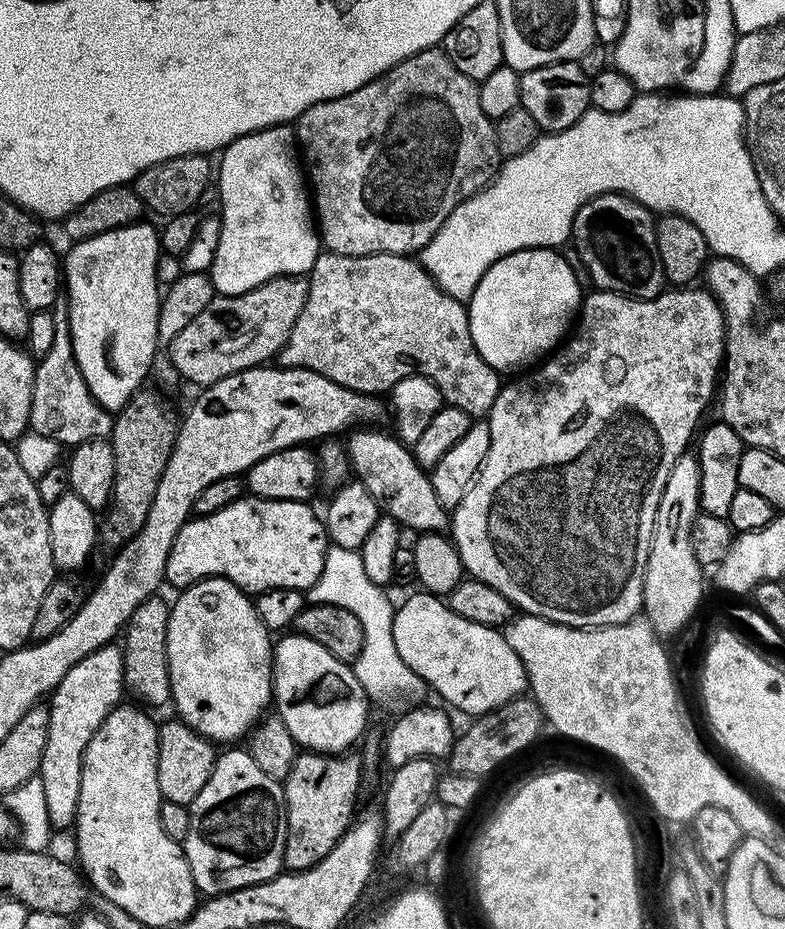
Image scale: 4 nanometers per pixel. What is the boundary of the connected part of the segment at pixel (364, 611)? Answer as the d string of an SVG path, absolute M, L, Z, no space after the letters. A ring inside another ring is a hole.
M329 547L324 565L322 566L322 574L318 578L318 582L314 582L314 586L307 589L306 596L311 603L314 604L333 604L334 606L342 606L346 610L350 610L350 614L354 614L354 618L358 618L358 622L362 622L362 630L364 631L364 645L362 646L362 654L358 654L354 671L358 682L364 687L365 693L373 701L376 700L412 700L408 702L416 702L423 692L426 692L426 685L422 678L418 678L418 674L414 674L414 670L410 670L410 666L406 666L406 662L402 662L402 658L398 654L398 646L394 646L394 634L392 633L392 614L394 604L388 601L388 596L381 585L370 582L366 570L362 567L362 558L359 551L355 548L337 548Z

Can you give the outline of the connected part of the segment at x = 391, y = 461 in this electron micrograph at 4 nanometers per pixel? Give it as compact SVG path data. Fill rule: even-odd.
M364 426L347 437L348 462L355 479L370 490L370 498L378 502L381 513L405 529L413 528L416 534L444 532L450 524L450 512L438 502L431 475L413 458L409 445L401 442L391 431L376 431L380 430Z

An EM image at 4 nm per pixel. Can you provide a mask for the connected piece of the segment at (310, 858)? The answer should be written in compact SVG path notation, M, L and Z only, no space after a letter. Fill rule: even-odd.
M301 751L290 774L282 781L288 823L284 851L287 871L301 872L322 862L352 825L358 812L356 795L360 792L362 773L361 757L352 755Z

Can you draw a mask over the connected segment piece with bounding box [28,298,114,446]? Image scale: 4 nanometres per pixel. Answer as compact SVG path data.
M61 298L56 307L51 309L54 318L54 342L46 355L39 357L34 374L34 398L30 402L29 429L43 436L57 440L62 446L75 446L87 440L97 439L101 434L112 431L113 413L106 411L90 394L90 386L86 386L86 378L82 378L82 370L78 370L78 362L74 358L74 342L70 338L70 322L68 321L68 301Z

